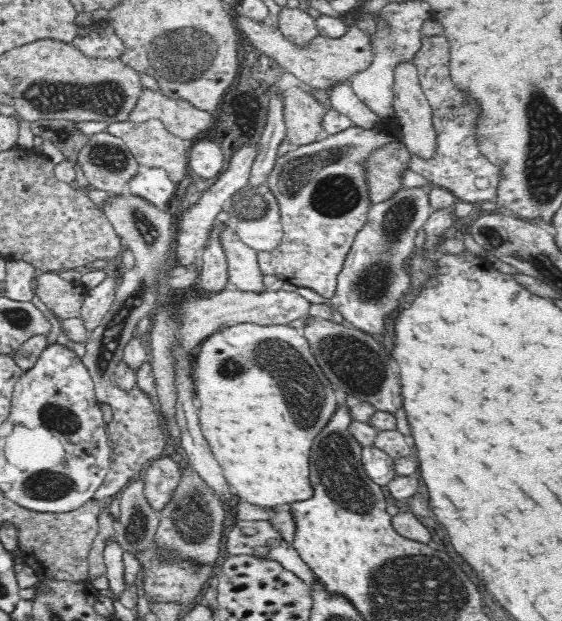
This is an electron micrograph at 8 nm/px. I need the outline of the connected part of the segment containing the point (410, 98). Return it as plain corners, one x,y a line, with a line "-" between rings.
400,62
394,70
393,82
393,106
396,122
402,133
401,141
404,142
410,153
416,153
427,159
429,155
433,155
435,147
437,147
437,134
433,129
432,108
428,103
428,99
424,94
424,90
420,86
418,70
412,62

